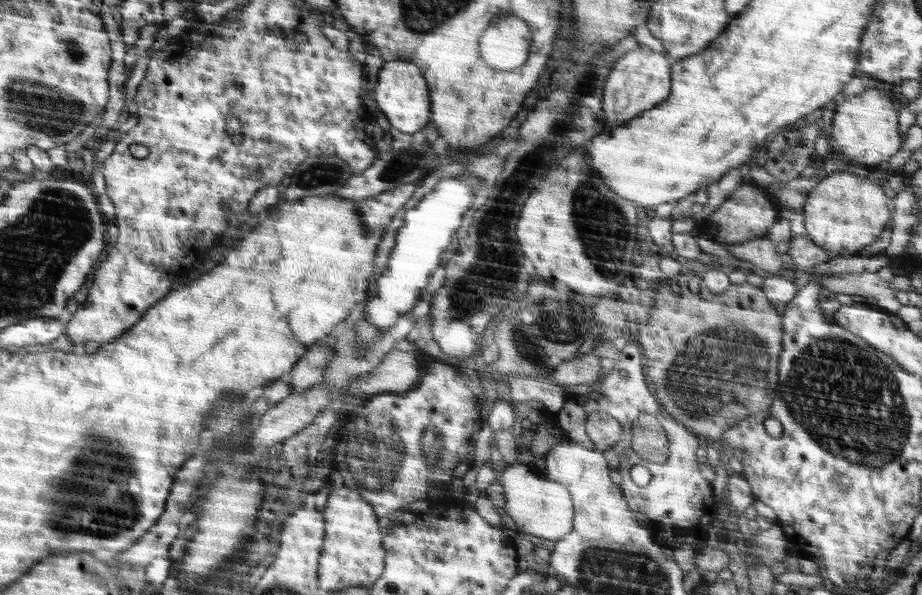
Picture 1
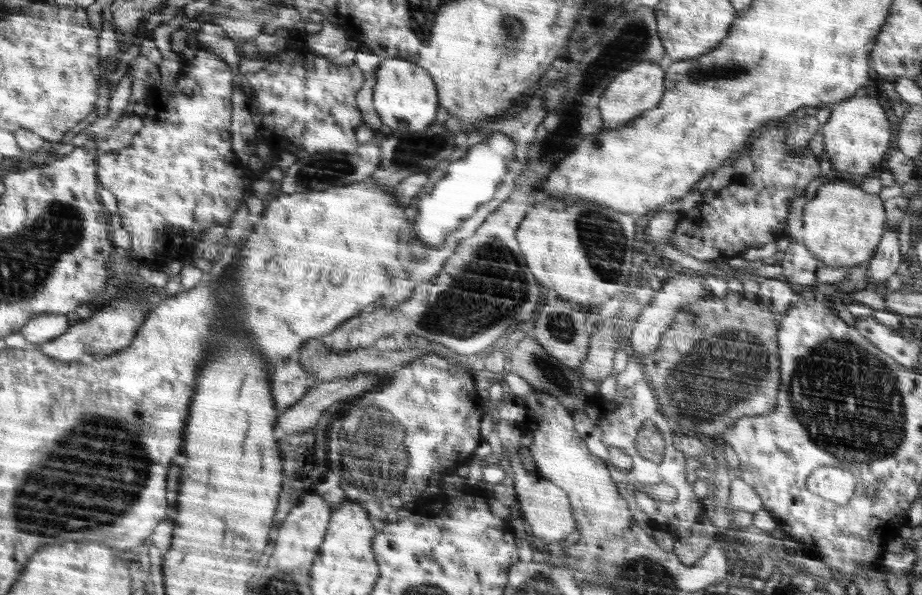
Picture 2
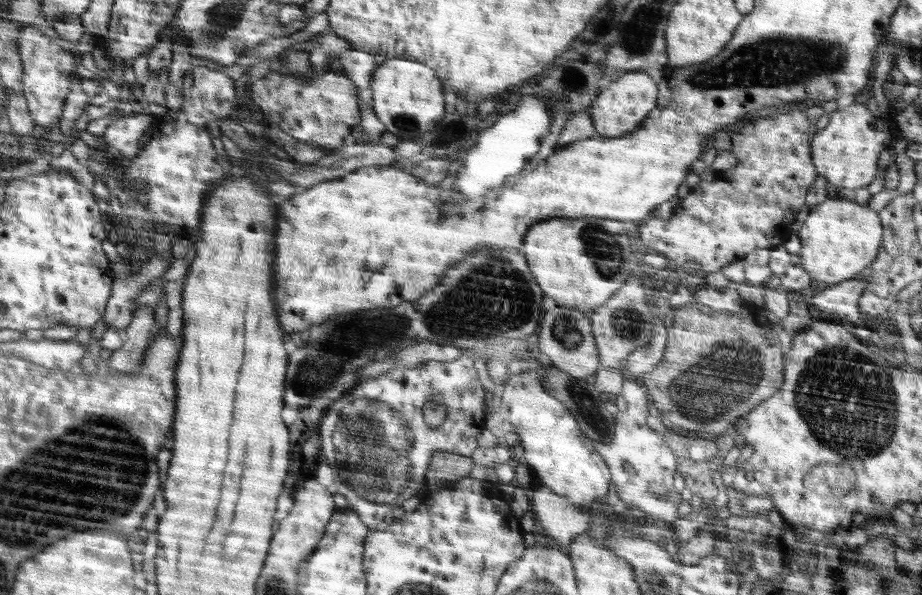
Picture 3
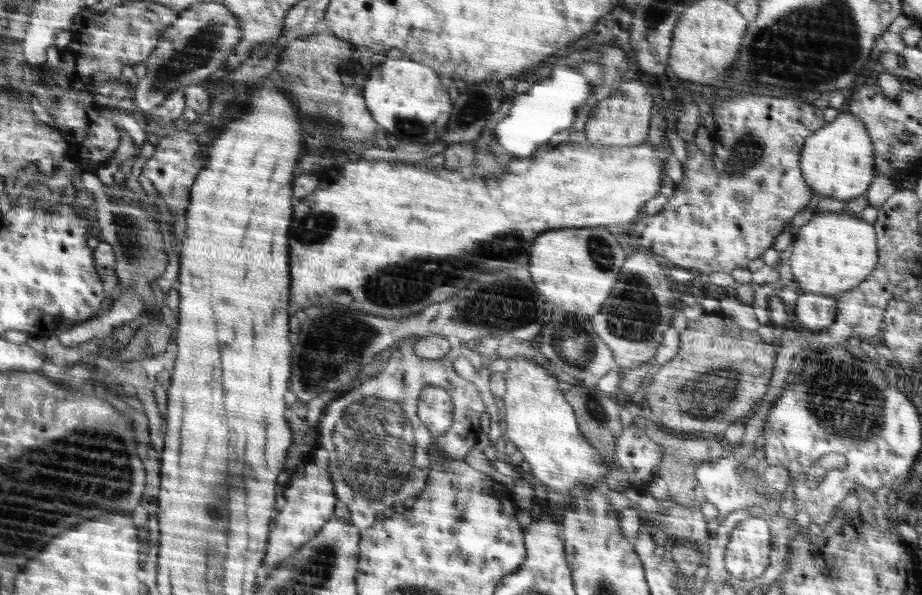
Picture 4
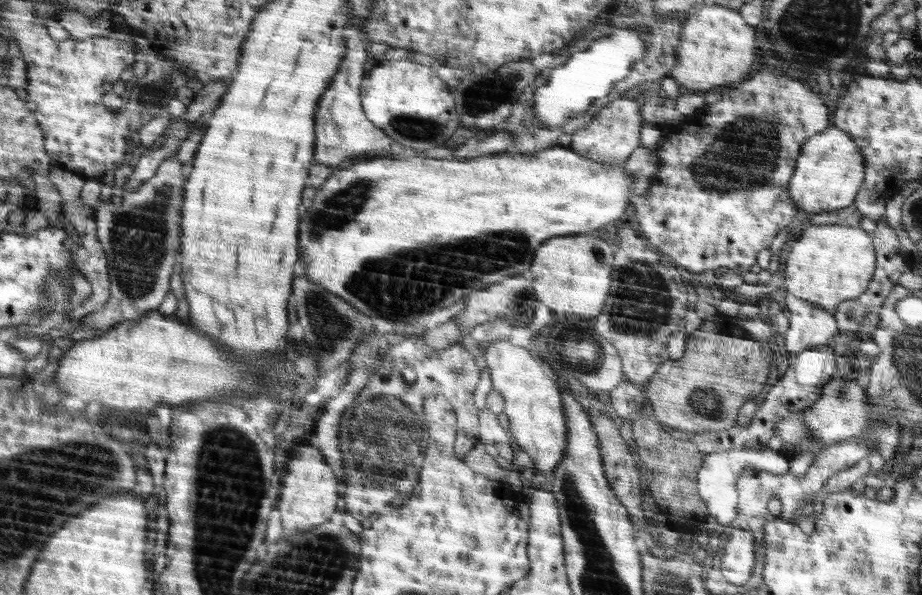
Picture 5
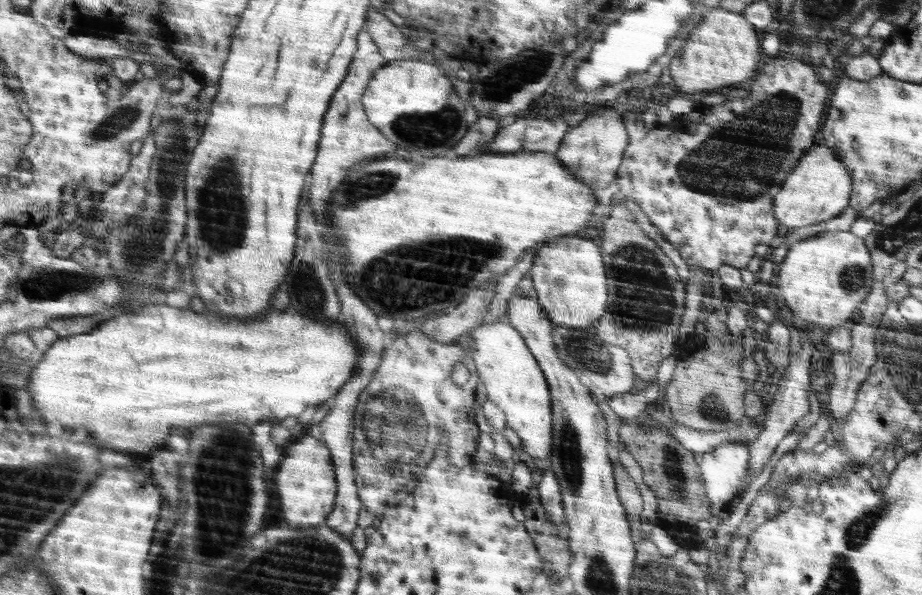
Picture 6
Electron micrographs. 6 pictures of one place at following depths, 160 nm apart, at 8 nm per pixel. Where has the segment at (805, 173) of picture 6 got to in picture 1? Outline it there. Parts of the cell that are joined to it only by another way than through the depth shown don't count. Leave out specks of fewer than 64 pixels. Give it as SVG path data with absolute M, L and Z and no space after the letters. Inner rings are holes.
M878 88L842 98L833 116L832 147L849 162L858 162L864 167L886 164L892 156L902 150L902 116L898 104L890 92Z

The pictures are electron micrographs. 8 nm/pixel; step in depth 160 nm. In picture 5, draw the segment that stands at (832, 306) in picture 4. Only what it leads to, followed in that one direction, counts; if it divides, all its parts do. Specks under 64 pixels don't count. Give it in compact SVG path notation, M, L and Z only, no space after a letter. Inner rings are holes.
M782 292L781 296L783 305L790 311L789 327L784 335L788 356L827 345L836 335L834 315L788 292Z

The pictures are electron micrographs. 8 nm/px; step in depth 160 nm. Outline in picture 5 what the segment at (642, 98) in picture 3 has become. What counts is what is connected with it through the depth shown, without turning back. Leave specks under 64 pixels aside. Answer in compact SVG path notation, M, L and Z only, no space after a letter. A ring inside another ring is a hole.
M616 98L606 108L602 108L584 128L572 134L570 149L602 164L623 164L634 152L634 148L640 146L640 126L640 106L632 98Z

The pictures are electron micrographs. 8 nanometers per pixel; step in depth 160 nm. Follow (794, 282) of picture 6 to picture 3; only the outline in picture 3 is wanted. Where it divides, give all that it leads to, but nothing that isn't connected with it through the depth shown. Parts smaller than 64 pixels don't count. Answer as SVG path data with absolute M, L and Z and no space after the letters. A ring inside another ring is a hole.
M832 191L825 202L812 206L798 232L802 243L798 254L802 258L802 267L813 281L828 287L854 279L876 258L883 231L878 213L868 209L868 206L841 199Z

